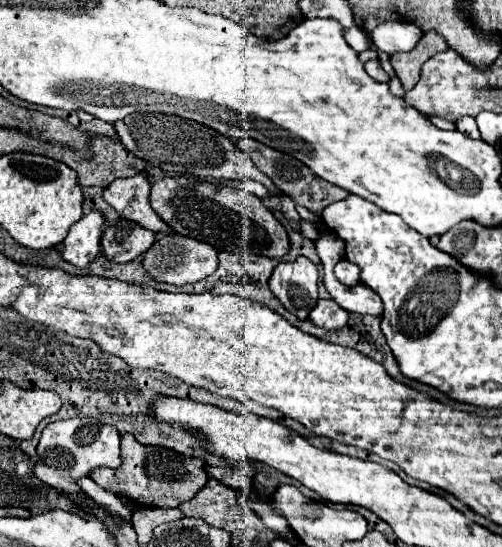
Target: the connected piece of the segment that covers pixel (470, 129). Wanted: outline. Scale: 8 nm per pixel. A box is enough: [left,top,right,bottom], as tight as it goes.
[457,117,479,139]

